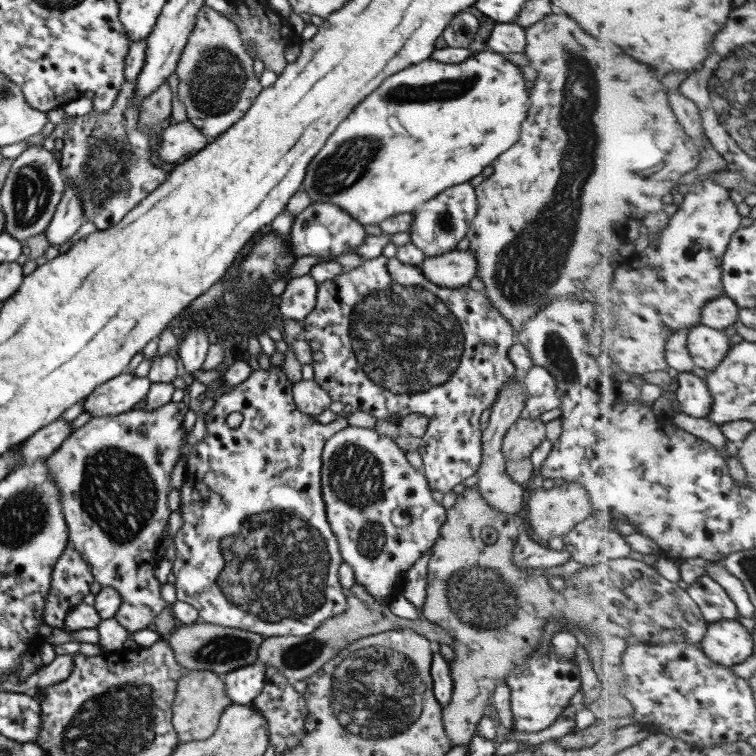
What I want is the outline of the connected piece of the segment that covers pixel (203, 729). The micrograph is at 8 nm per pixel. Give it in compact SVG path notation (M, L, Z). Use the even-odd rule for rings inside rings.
M191 670L187 676L177 678L175 699L172 703L171 725L179 742L205 740L213 735L221 712L231 704L224 689L223 676L213 672Z

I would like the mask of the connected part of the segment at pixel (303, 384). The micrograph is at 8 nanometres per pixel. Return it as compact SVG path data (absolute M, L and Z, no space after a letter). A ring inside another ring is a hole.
M313 379L299 380L292 384L293 402L299 412L317 416L331 404L327 392L317 386Z

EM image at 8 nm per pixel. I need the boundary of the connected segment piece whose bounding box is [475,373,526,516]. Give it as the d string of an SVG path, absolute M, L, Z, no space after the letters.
M519 373L516 377L517 379L507 379L507 385L503 385L503 387L497 391L499 395L497 395L495 401L491 403L487 422L481 429L481 460L479 466L477 466L477 472L475 472L478 478L475 486L479 490L481 497L483 497L493 509L514 516L518 510L521 510L521 506L524 505L524 490L526 490L526 488L524 485L516 484L516 482L513 482L509 476L507 476L503 453L500 451L500 444L508 426L511 426L511 424L515 422L515 419L521 416L522 409L524 408L525 396L523 395L523 379Z

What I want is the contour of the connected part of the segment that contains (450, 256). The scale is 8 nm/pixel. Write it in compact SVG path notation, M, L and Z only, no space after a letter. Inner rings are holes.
M469 250L452 252L437 257L425 257L418 265L421 275L440 288L462 288L475 277L477 264Z

